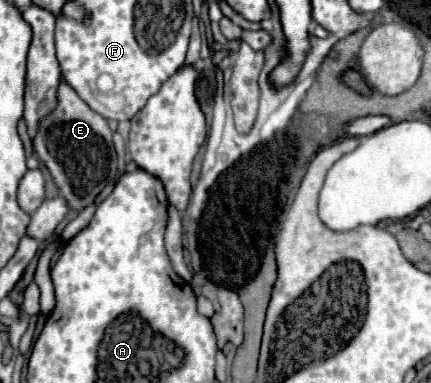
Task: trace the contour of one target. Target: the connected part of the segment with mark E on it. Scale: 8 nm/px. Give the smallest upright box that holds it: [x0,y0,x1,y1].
[33,78,117,212]

